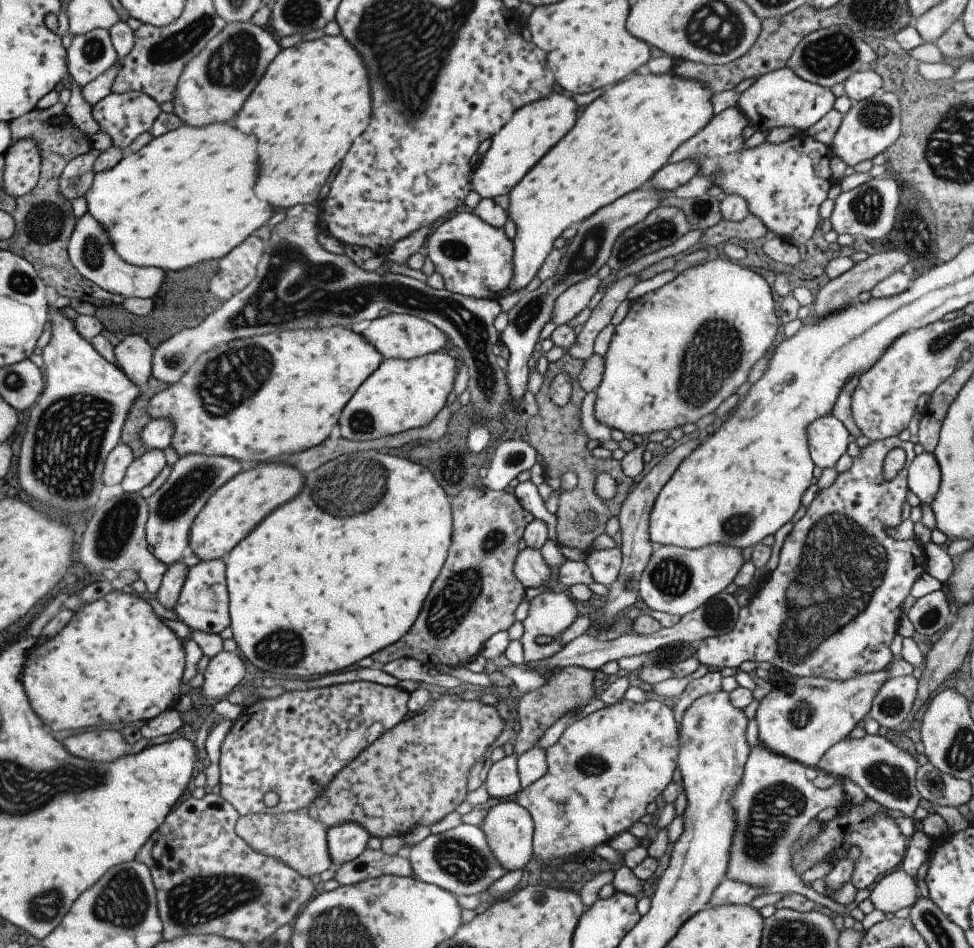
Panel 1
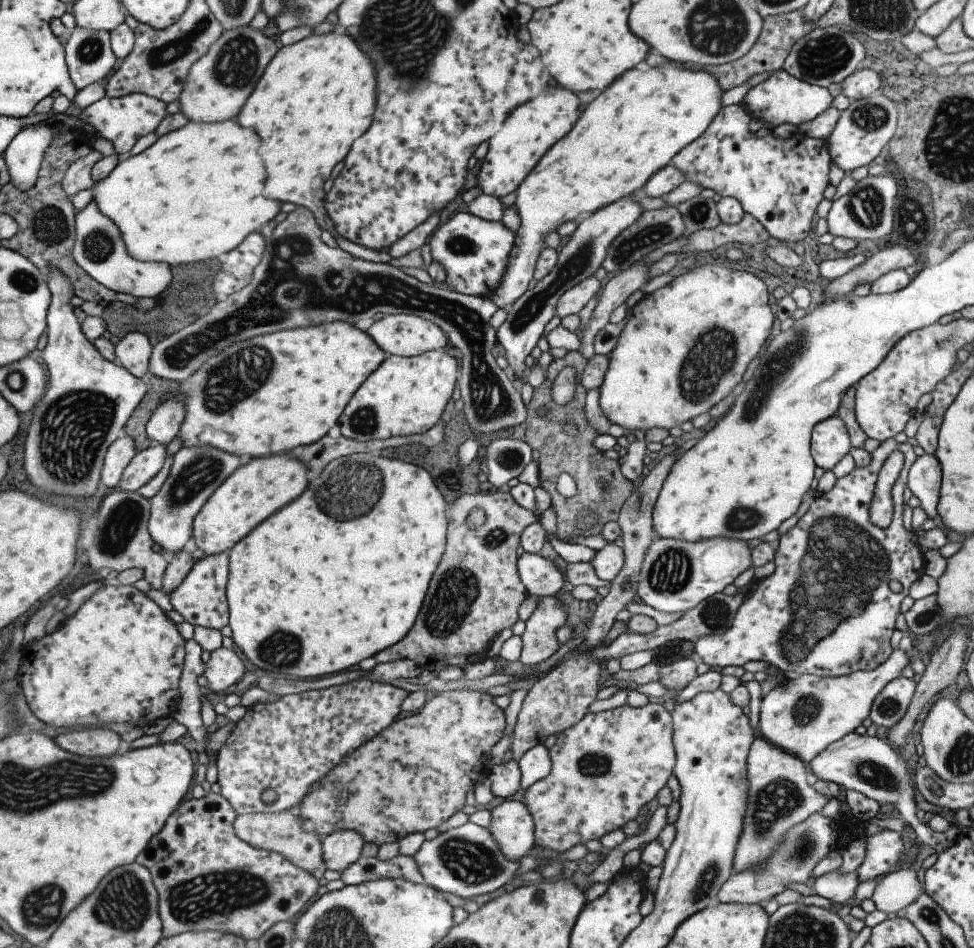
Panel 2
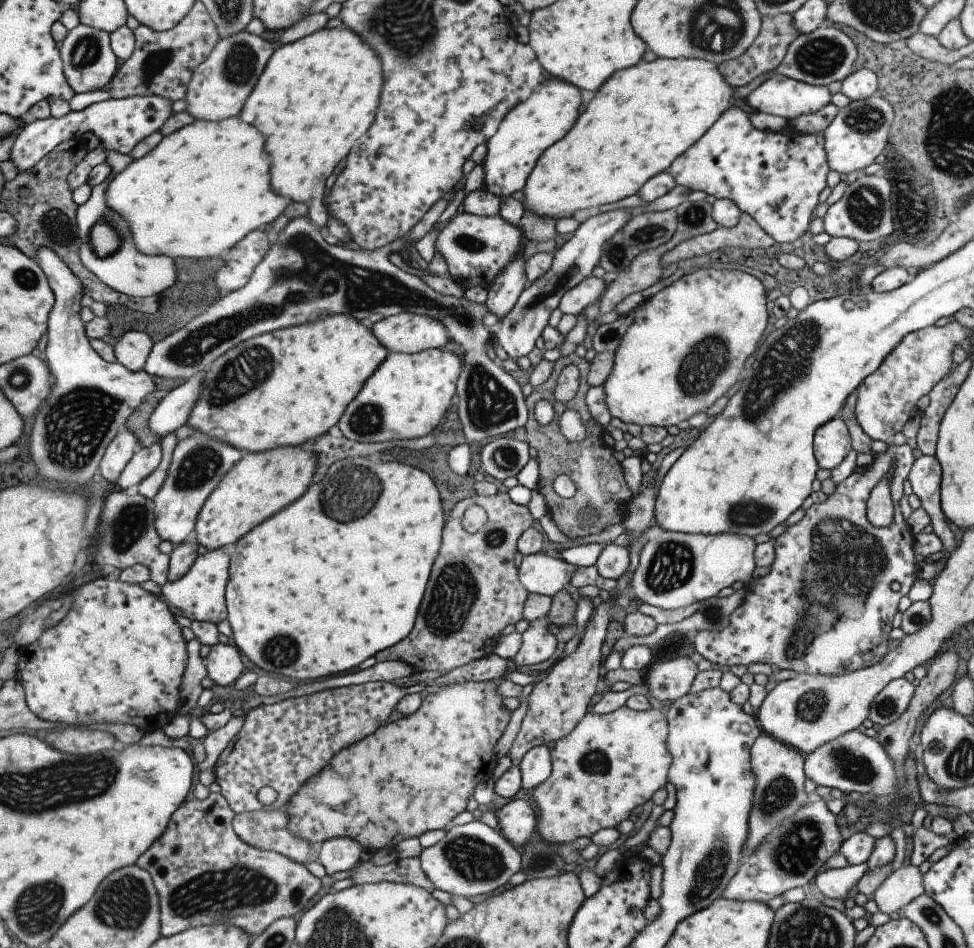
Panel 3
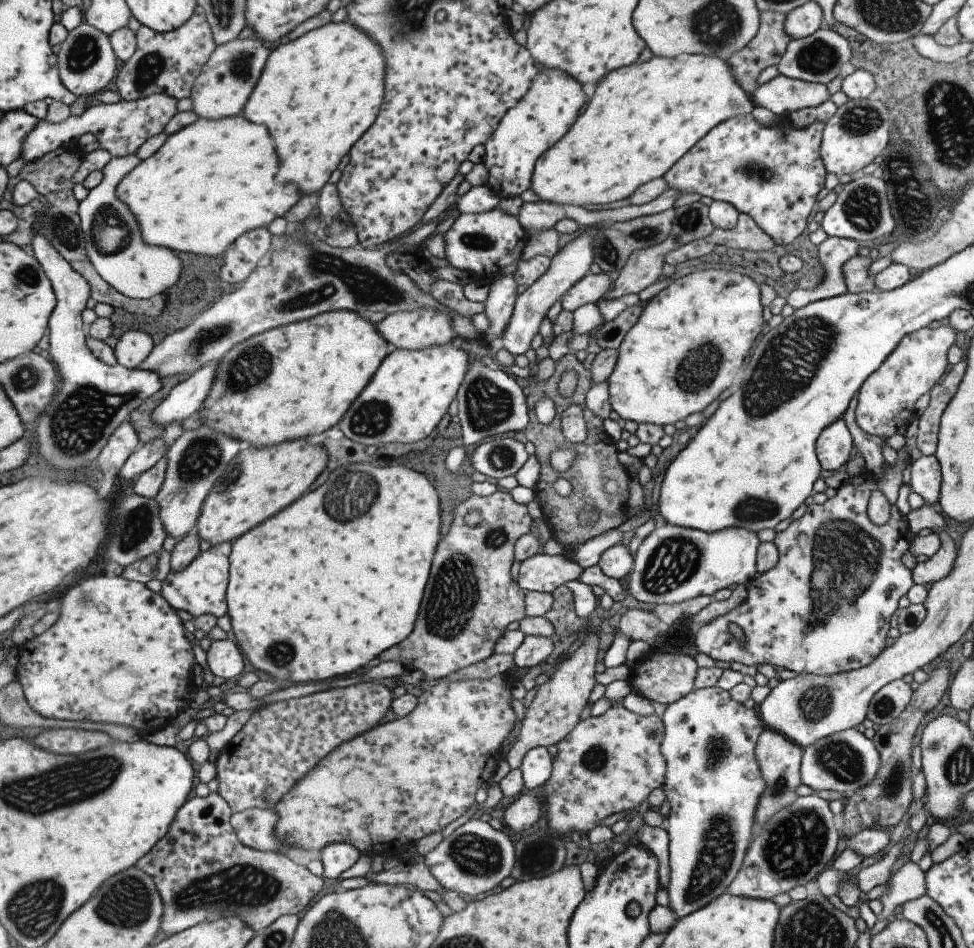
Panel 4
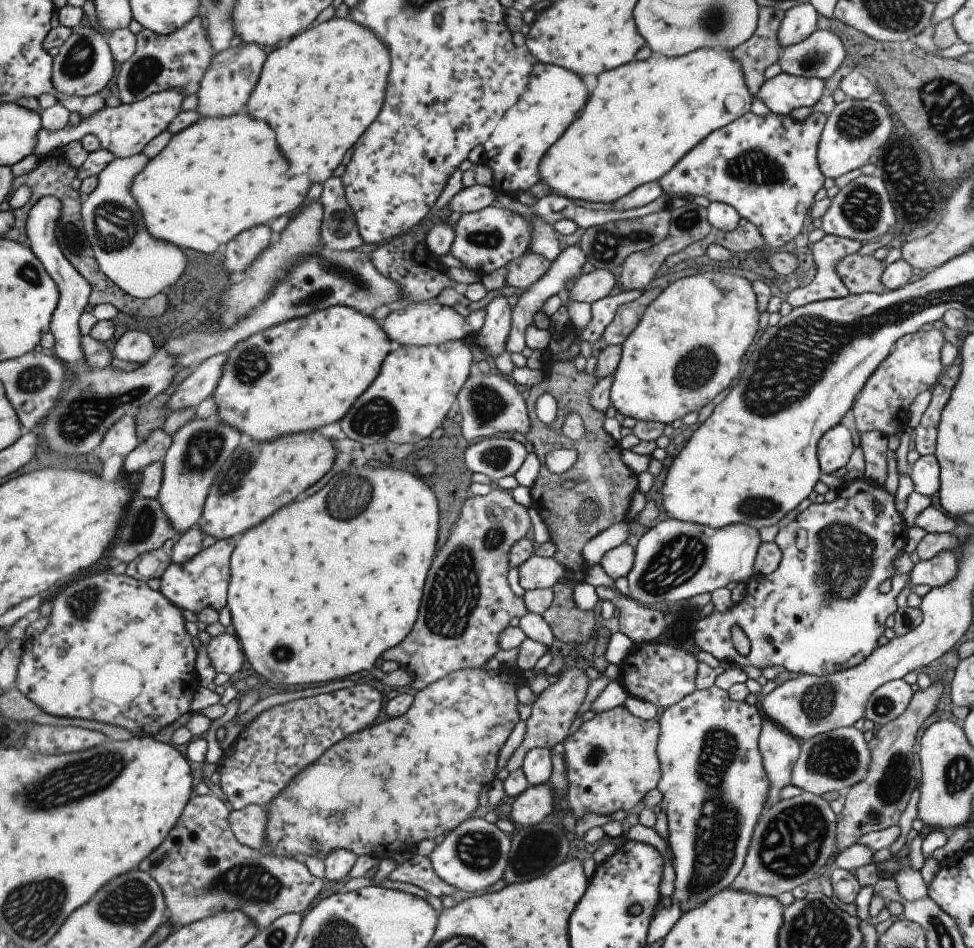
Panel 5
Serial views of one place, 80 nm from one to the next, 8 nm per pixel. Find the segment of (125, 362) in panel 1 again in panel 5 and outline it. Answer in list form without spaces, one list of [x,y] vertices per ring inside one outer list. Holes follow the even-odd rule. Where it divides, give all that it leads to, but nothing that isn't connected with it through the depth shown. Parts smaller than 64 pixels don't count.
[[[130,330],[125,331],[115,341],[112,356],[123,362],[140,365],[153,356],[155,349],[147,333]]]

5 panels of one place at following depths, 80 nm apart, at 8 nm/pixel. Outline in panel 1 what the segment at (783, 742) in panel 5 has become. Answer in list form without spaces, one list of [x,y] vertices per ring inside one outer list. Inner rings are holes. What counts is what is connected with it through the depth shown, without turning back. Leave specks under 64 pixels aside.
[[[761,744],[750,748],[741,780],[730,798],[736,825],[724,878],[759,887],[762,892],[767,893],[780,892],[786,895],[796,892],[836,912],[841,928],[862,931],[861,922],[847,914],[843,904],[806,886],[792,869],[792,844],[800,835],[801,829],[817,816],[819,810],[827,806],[837,808],[844,799],[841,781],[837,780],[836,784],[822,790],[807,780],[804,772],[805,766],[801,763],[778,755]]]

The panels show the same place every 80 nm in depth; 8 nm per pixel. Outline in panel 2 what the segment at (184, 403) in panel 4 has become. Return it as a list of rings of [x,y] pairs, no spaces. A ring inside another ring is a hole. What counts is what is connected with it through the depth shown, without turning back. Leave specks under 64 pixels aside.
[[[181,395],[159,402],[145,425],[146,435],[154,443],[167,445],[178,434],[184,419],[184,400]]]

